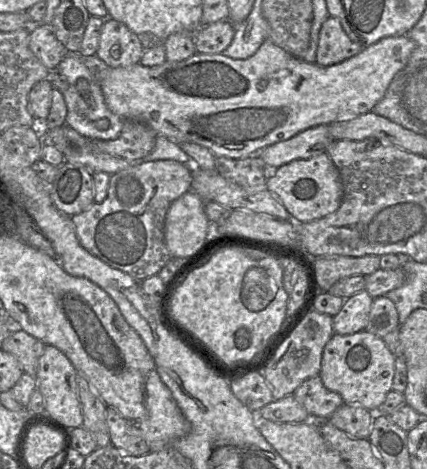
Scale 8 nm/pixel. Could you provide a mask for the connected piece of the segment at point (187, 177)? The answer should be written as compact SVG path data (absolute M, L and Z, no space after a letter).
M175 160L139 161L110 175L105 200L71 216L80 244L137 282L157 275L172 258L164 236L167 211L176 199L190 190L191 183L192 166Z

